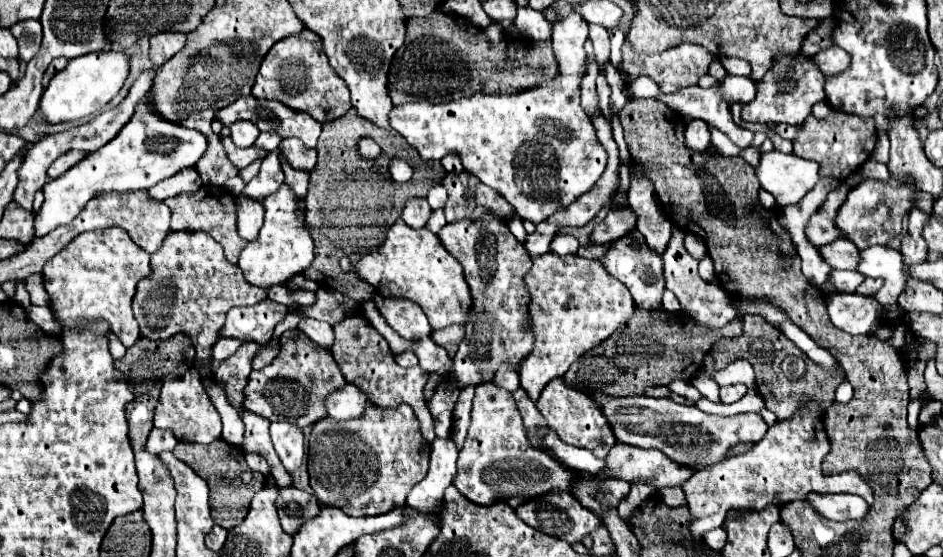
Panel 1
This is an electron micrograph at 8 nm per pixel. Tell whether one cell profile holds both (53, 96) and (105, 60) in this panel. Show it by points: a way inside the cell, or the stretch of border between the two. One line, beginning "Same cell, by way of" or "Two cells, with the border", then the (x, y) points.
Same cell, by way of (79, 81)

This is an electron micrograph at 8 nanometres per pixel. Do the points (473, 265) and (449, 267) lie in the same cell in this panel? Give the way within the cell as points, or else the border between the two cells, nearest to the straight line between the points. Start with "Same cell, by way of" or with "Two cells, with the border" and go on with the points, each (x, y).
Two cells, with the border (437, 234), (440, 238), (440, 243), (444, 245), (448, 253), (460, 262), (464, 270), (465, 280), (468, 282), (472, 306), (470, 316), (463, 325)

